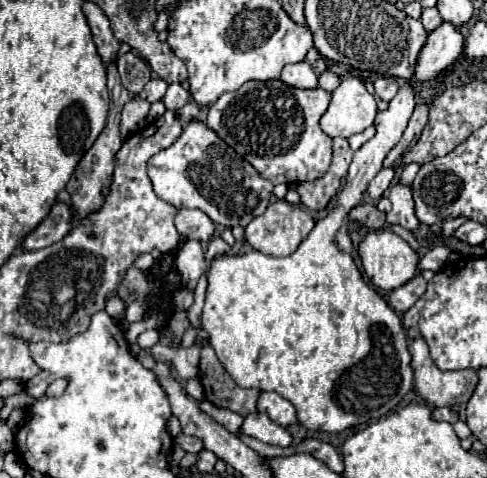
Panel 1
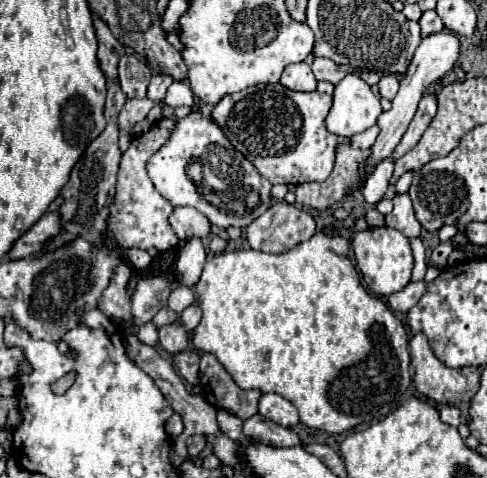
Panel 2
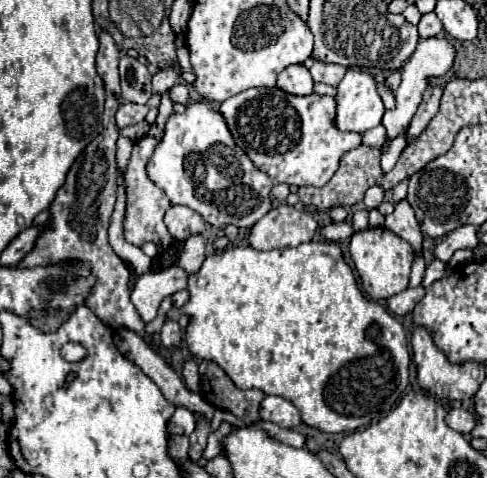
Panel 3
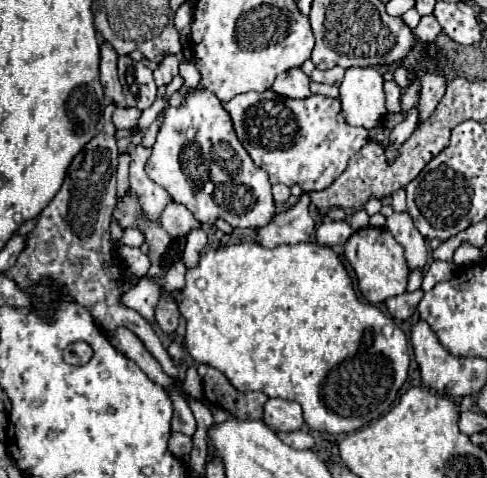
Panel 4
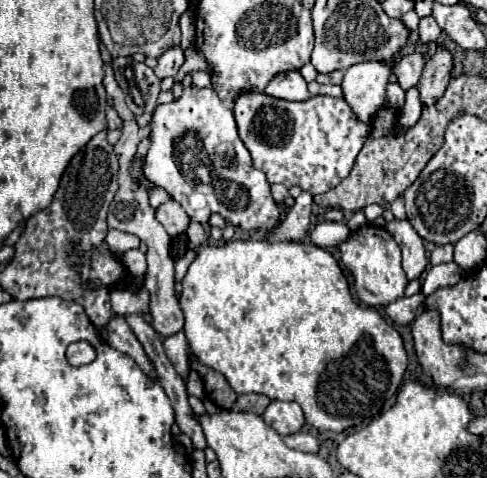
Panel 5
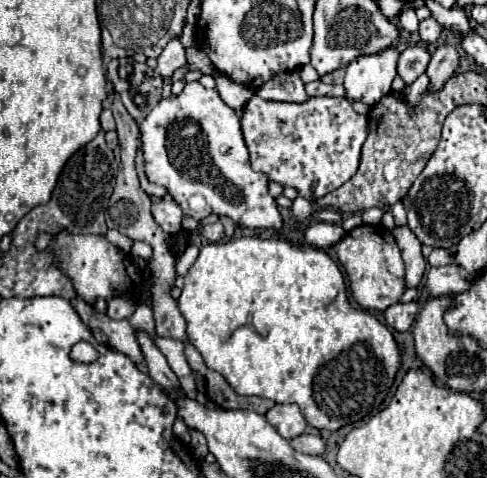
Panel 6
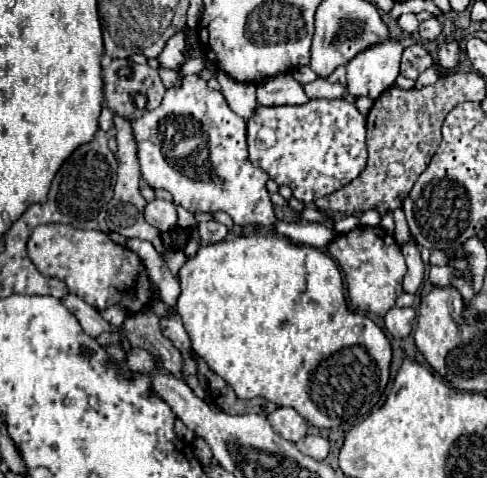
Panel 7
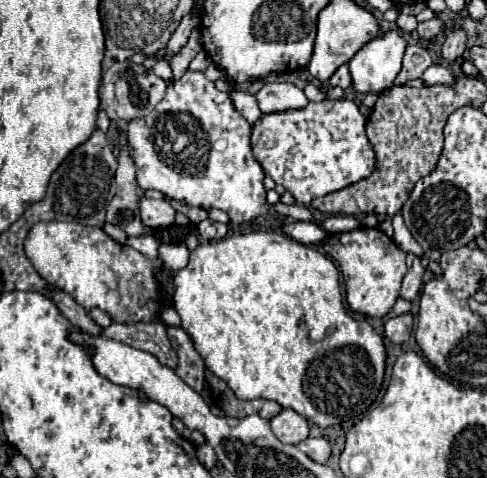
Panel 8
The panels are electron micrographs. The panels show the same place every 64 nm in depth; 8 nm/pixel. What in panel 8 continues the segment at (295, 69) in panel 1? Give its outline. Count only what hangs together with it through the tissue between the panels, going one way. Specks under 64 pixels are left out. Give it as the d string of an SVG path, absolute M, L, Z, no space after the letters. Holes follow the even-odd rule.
M268 82L260 88L256 100L264 114L304 108L308 104L306 94L292 82Z

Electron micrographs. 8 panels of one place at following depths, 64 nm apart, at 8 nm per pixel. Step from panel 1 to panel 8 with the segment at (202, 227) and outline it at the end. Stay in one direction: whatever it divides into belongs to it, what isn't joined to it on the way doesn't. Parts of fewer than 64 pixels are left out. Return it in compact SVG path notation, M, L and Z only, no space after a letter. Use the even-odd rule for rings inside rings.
M142 196L140 198L140 218L150 228L168 228L174 224L176 210L166 200L152 200Z

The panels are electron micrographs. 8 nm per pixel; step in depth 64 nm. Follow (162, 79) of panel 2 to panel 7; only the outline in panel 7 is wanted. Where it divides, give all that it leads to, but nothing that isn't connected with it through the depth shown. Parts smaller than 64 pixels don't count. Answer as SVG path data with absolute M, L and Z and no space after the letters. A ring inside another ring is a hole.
M184 30L178 32L176 36L172 36L168 40L168 44L164 46L162 54L158 56L158 62L162 68L168 68L168 70L180 70L180 66L188 60L186 56L186 44L184 44Z

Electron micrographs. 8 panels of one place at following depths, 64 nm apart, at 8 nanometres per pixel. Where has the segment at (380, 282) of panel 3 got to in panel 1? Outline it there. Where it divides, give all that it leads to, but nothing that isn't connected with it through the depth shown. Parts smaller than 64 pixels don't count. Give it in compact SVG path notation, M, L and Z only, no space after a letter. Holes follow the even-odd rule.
M388 228L370 232L362 244L360 244L360 258L362 266L370 278L370 282L380 290L394 290L402 284L406 284L410 278L414 278L418 268L418 254L410 248L406 240L402 240L398 234L390 232Z

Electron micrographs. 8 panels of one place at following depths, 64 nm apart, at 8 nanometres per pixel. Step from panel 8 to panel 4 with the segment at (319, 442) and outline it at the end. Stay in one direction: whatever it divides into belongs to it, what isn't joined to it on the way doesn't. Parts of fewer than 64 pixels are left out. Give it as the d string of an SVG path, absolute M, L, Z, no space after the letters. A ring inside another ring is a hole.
M296 430L296 432L276 432L276 434L280 436L280 440L284 440L284 444L288 444L290 448L296 448L296 450L306 450L306 448L314 446L312 436L302 432L302 430Z

